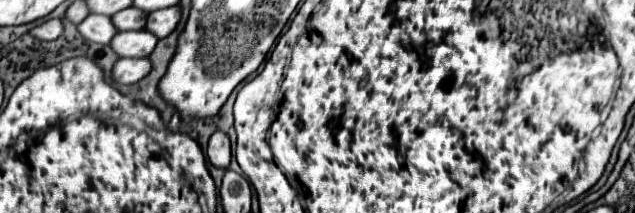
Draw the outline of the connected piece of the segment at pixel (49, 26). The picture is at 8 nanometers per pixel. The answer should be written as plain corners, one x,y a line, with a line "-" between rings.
48,19
42,25
30,29
30,35
36,39
44,39
44,41
52,41
62,33
62,19

